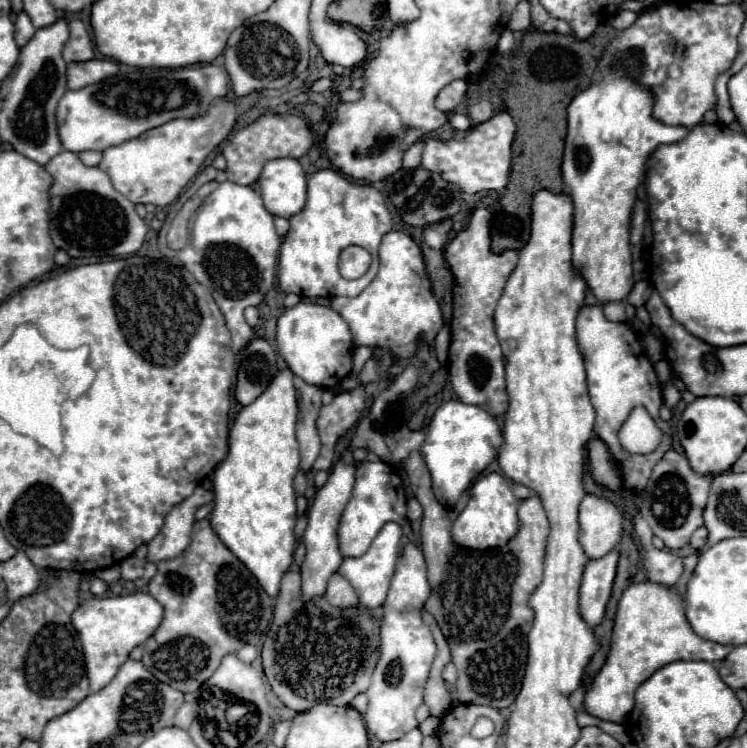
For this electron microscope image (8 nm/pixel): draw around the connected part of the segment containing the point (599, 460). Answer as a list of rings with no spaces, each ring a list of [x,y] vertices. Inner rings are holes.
[[[600,438],[588,442],[588,472],[604,490],[622,490],[622,480],[610,460],[608,448]]]

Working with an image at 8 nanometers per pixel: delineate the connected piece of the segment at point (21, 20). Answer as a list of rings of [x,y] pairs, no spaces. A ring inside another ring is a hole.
[[[20,12],[20,14],[18,14],[14,26],[16,26],[14,38],[16,38],[16,44],[18,44],[18,46],[24,46],[24,44],[34,36],[34,32],[36,32],[36,28],[32,26],[32,22],[30,22],[30,18],[28,18],[26,12]]]

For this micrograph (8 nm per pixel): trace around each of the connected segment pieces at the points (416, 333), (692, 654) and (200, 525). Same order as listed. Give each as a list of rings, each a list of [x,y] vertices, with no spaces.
[[[388,232],[380,244],[380,270],[372,284],[354,298],[332,298],[332,308],[344,316],[356,346],[386,348],[396,358],[408,360],[424,344],[432,346],[442,328],[440,306],[432,296],[430,280],[424,270],[420,244],[406,232]]]
[[[654,582],[630,584],[618,602],[608,658],[584,696],[584,712],[606,722],[622,724],[632,712],[636,688],[648,680],[656,668],[676,660],[704,660],[714,664],[724,660],[730,650],[730,646],[704,640],[692,632],[684,616],[682,600],[674,596],[674,588],[664,588]]]
[[[208,518],[194,524],[190,546],[172,560],[158,562],[158,572],[148,584],[148,592],[164,606],[164,620],[142,646],[142,664],[160,682],[180,690],[196,692],[220,666],[226,654],[238,652],[244,644],[260,644],[272,622],[272,598],[264,592],[252,572],[220,542]]]

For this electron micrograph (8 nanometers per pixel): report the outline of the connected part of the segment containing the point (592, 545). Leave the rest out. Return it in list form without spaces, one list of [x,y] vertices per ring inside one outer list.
[[[584,496],[580,504],[580,544],[588,560],[598,560],[612,552],[622,536],[620,510],[602,498]]]

